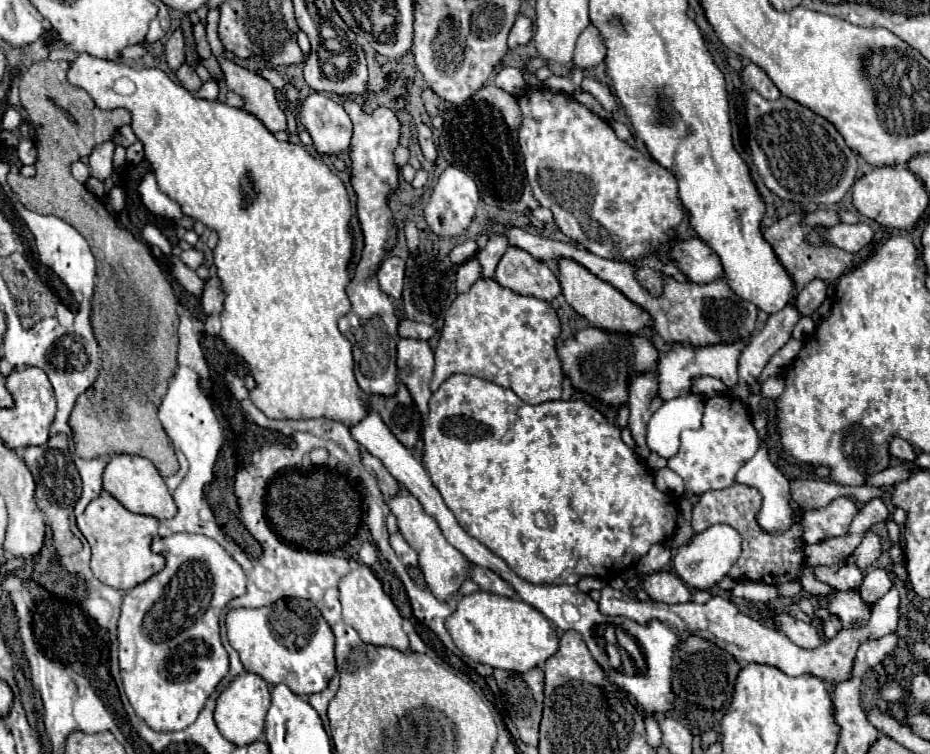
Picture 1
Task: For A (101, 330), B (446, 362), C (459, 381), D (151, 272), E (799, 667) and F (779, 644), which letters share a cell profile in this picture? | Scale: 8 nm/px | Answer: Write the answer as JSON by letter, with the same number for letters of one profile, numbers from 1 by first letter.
{"A":1,"B":2,"C":3,"D":1,"E":4,"F":4}

